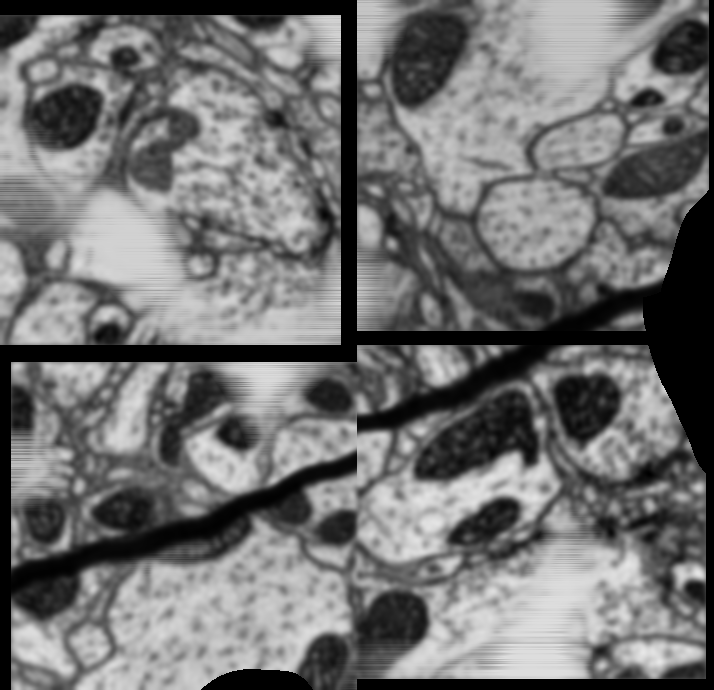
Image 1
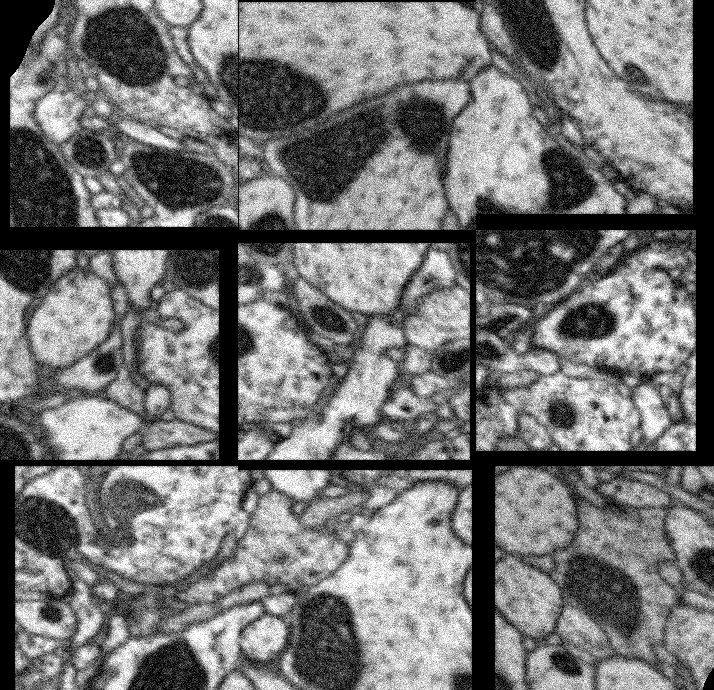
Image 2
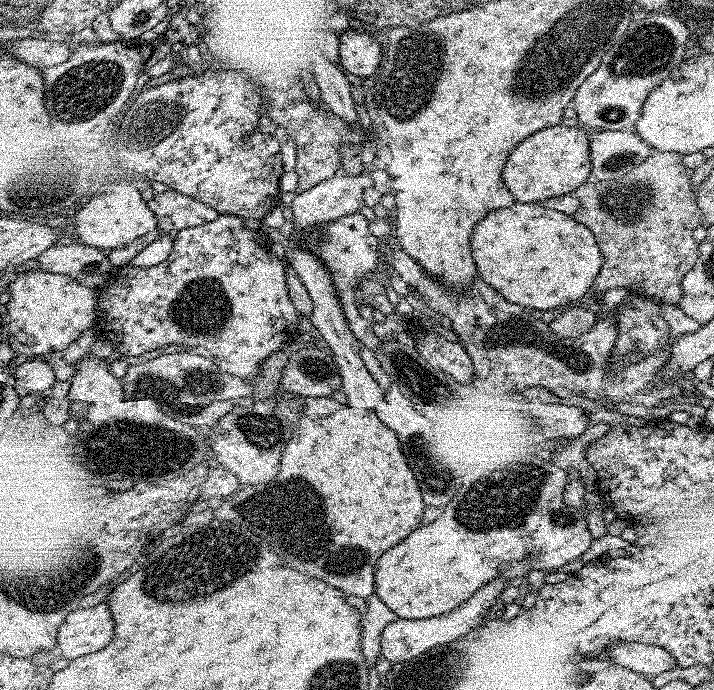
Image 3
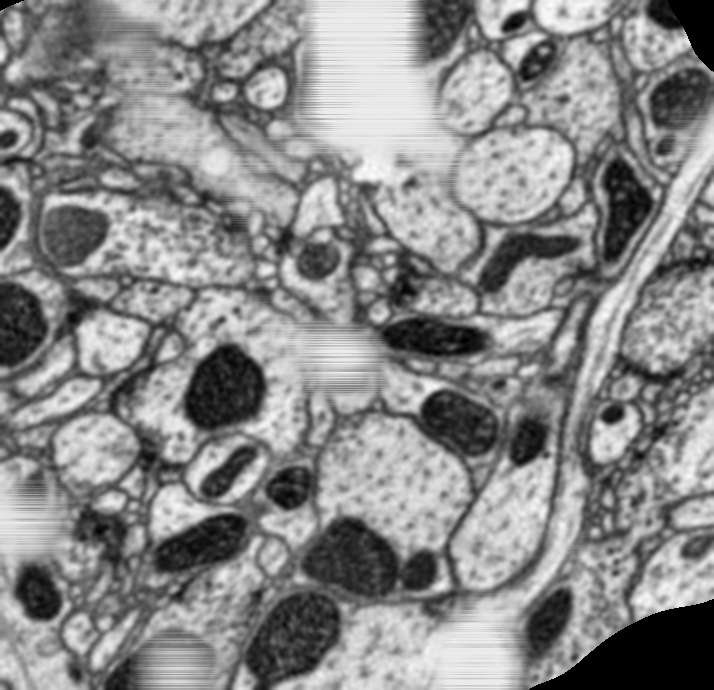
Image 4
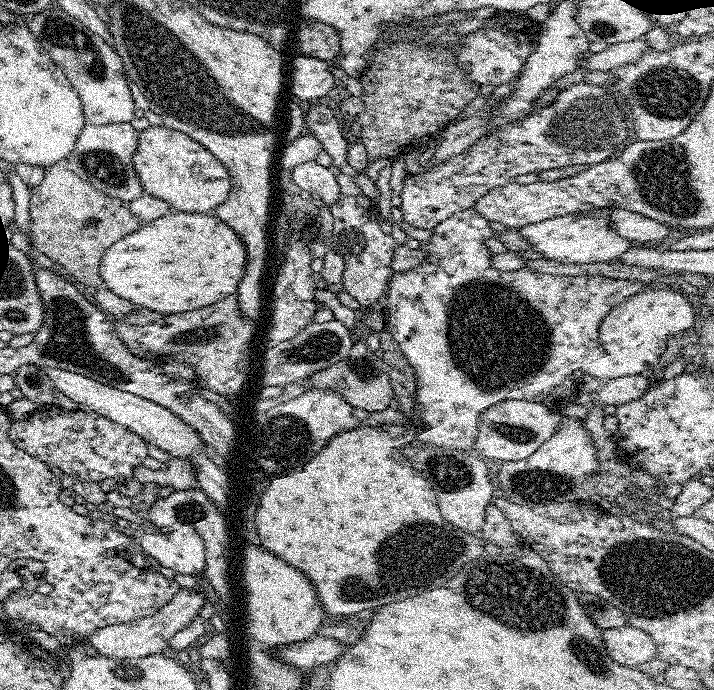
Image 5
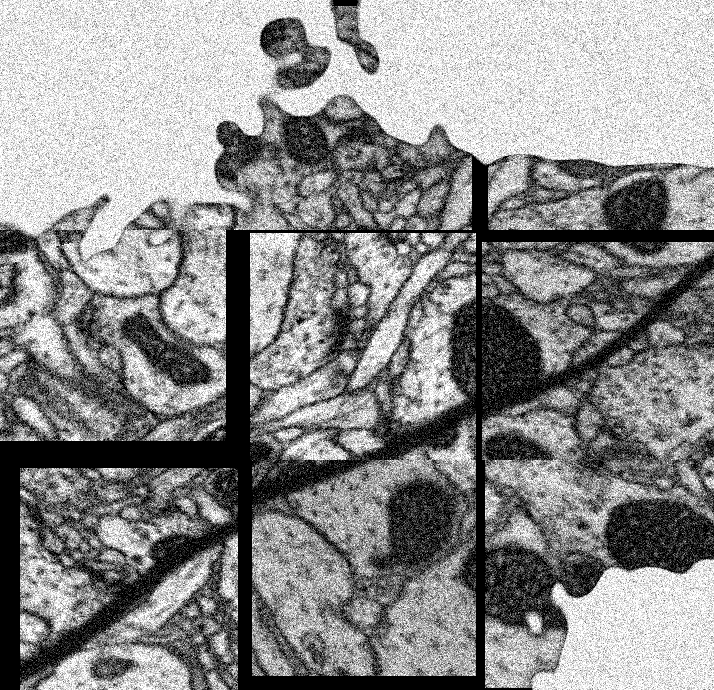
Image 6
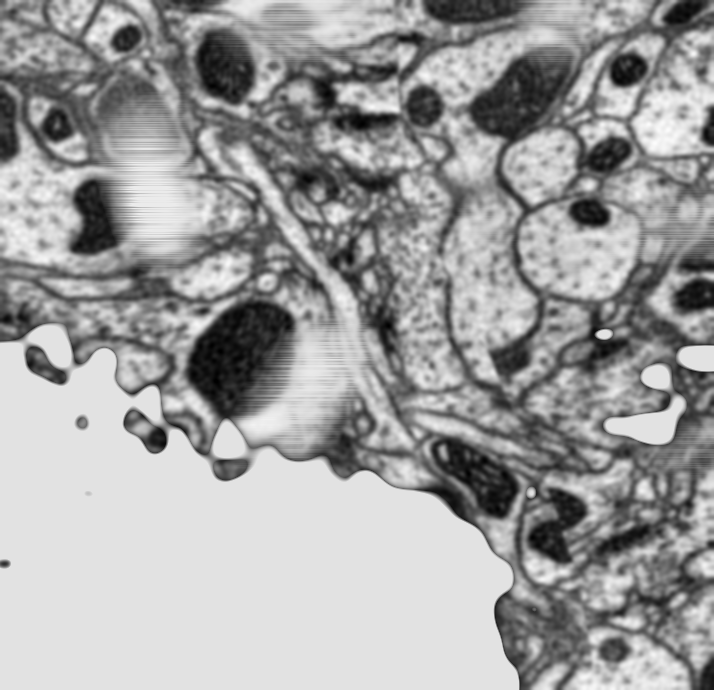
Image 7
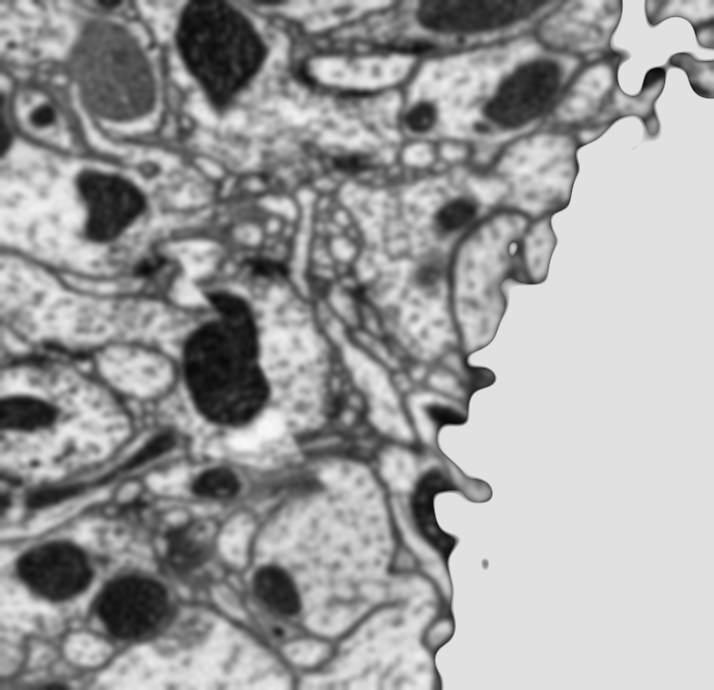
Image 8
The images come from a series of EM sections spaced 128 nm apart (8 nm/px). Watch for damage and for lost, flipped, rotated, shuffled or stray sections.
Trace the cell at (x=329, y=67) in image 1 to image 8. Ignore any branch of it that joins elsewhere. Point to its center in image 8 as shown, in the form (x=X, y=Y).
(x=361, y=74)

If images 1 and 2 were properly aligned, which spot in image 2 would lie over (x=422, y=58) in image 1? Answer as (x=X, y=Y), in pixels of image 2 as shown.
(x=322, y=652)

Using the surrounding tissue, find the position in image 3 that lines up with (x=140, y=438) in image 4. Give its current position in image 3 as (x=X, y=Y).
(x=102, y=325)

